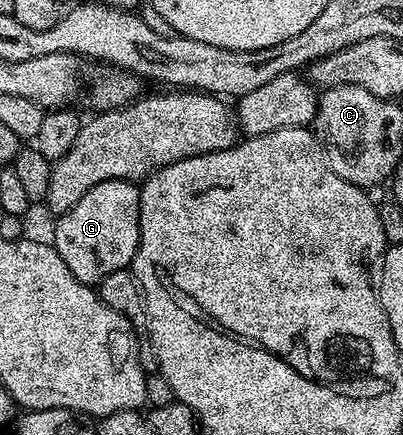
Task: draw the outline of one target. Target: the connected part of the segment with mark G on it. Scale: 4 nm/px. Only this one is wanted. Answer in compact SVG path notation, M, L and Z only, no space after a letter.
M130 180L98 182L70 211L56 220L53 245L78 282L99 285L102 278L125 271L140 245L140 189Z

